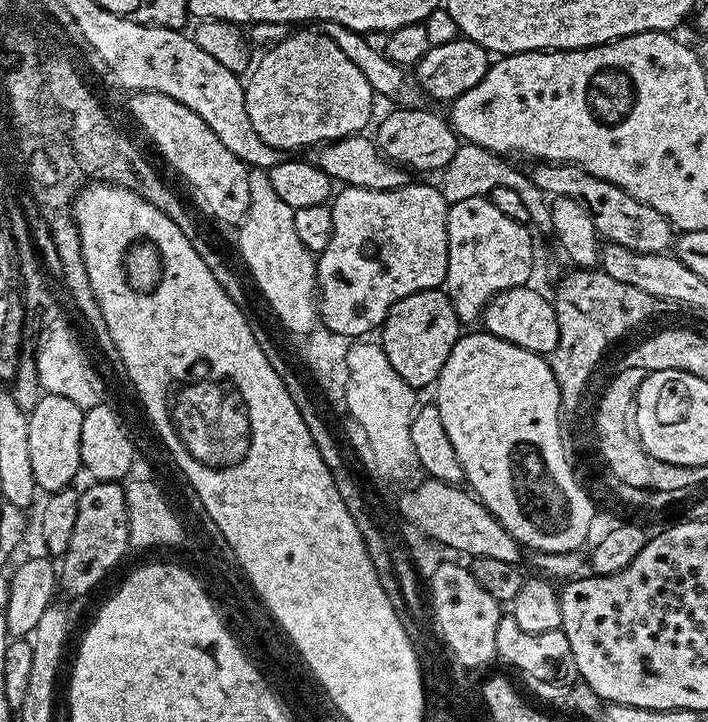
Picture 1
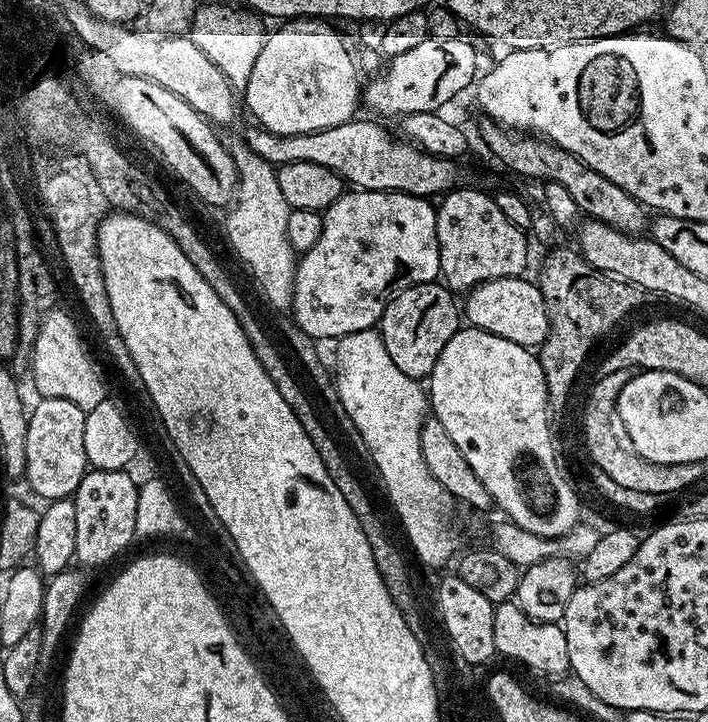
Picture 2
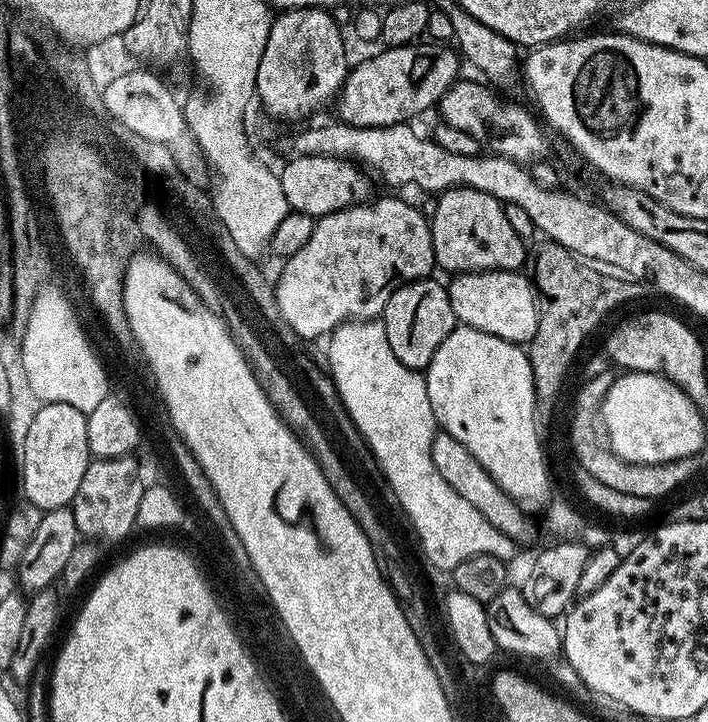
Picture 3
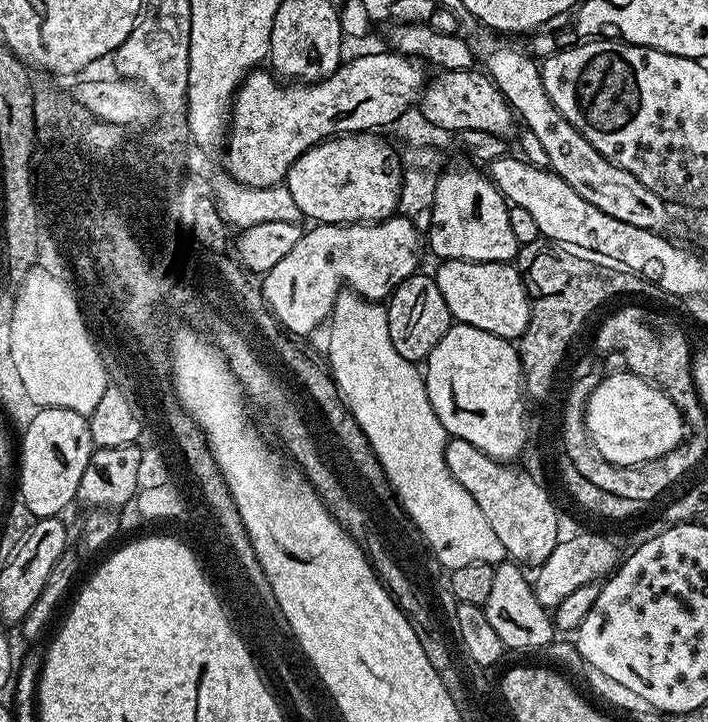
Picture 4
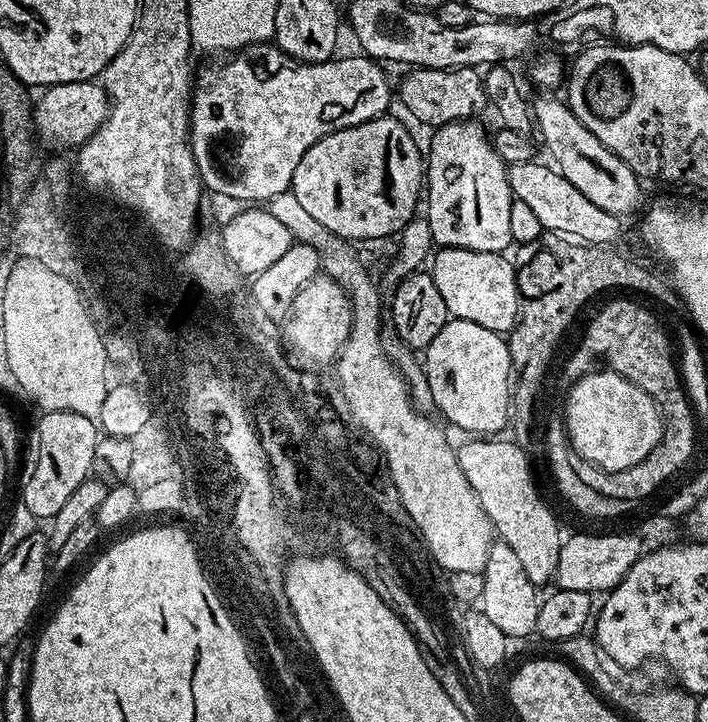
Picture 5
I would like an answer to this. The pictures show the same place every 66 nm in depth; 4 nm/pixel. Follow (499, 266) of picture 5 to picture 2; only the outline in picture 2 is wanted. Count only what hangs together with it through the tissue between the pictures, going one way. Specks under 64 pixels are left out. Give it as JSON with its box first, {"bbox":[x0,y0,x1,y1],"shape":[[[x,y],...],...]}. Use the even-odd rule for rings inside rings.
{"bbox":[462,276,548,349],"shape":[[[524,276],[482,282],[463,297],[462,312],[471,327],[486,330],[498,338],[506,338],[523,348],[539,349],[548,333],[548,311],[540,285]]]}

